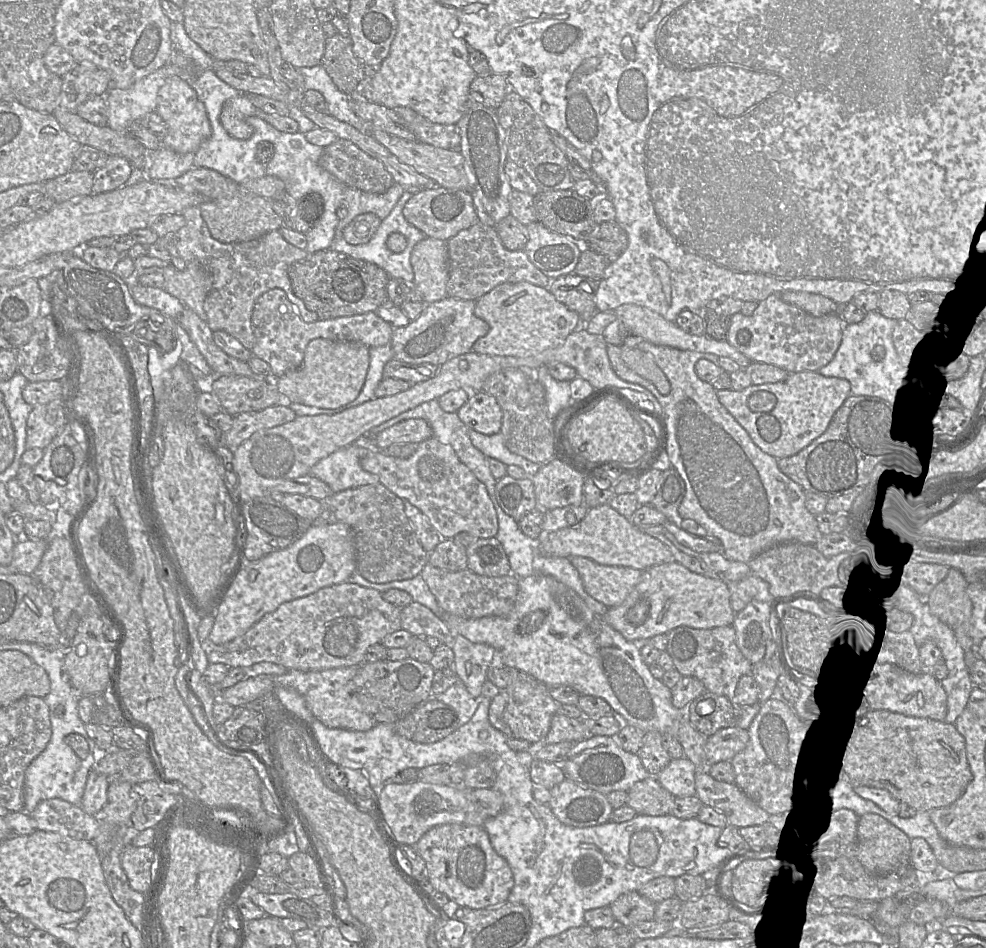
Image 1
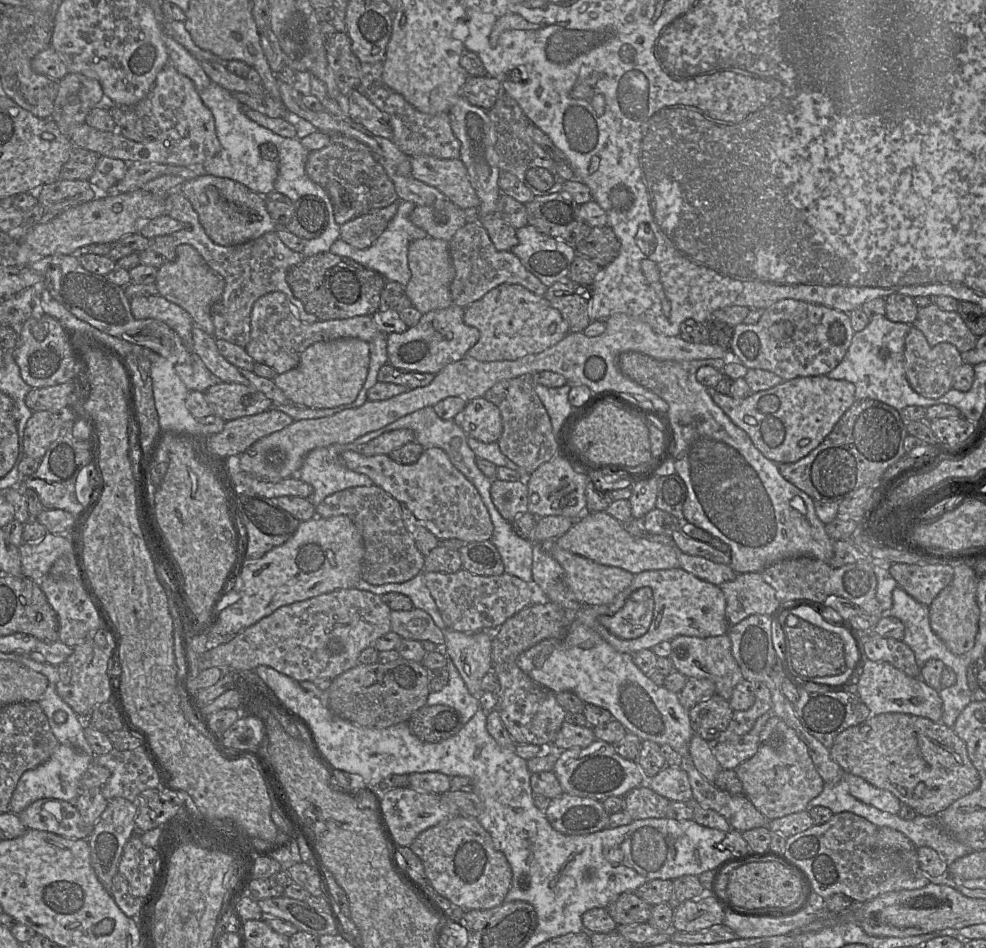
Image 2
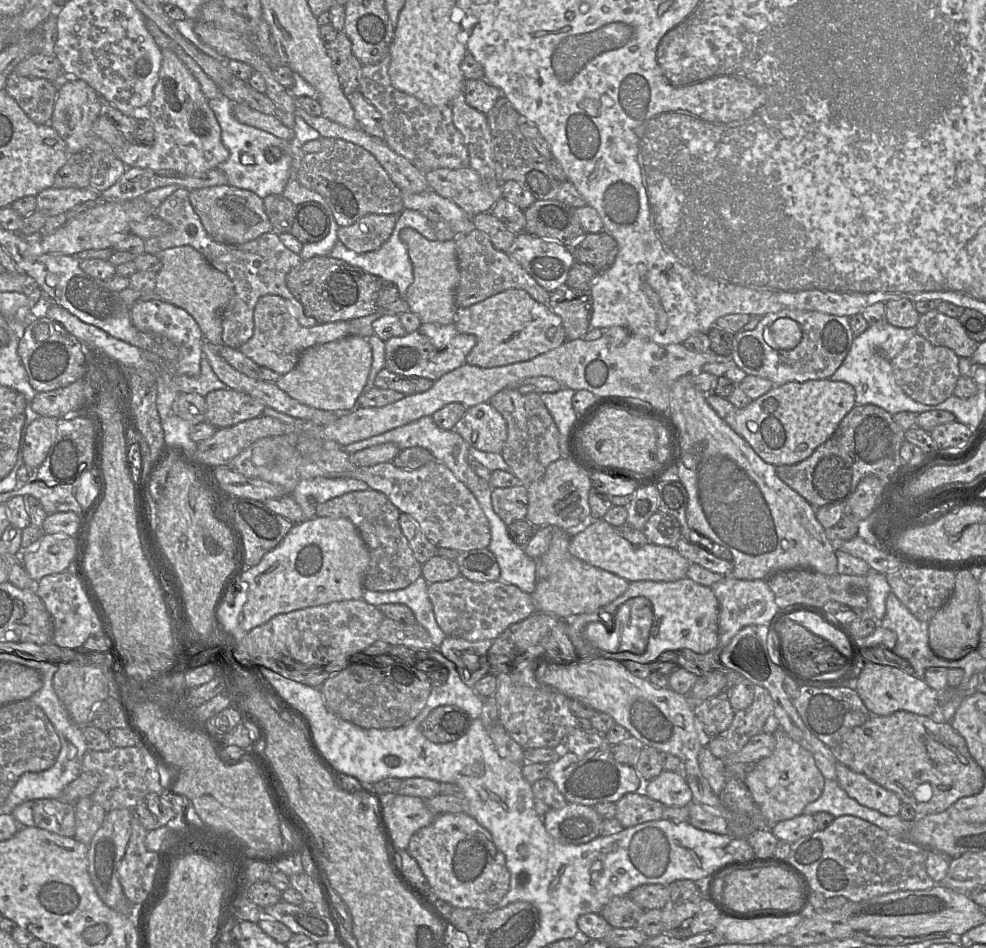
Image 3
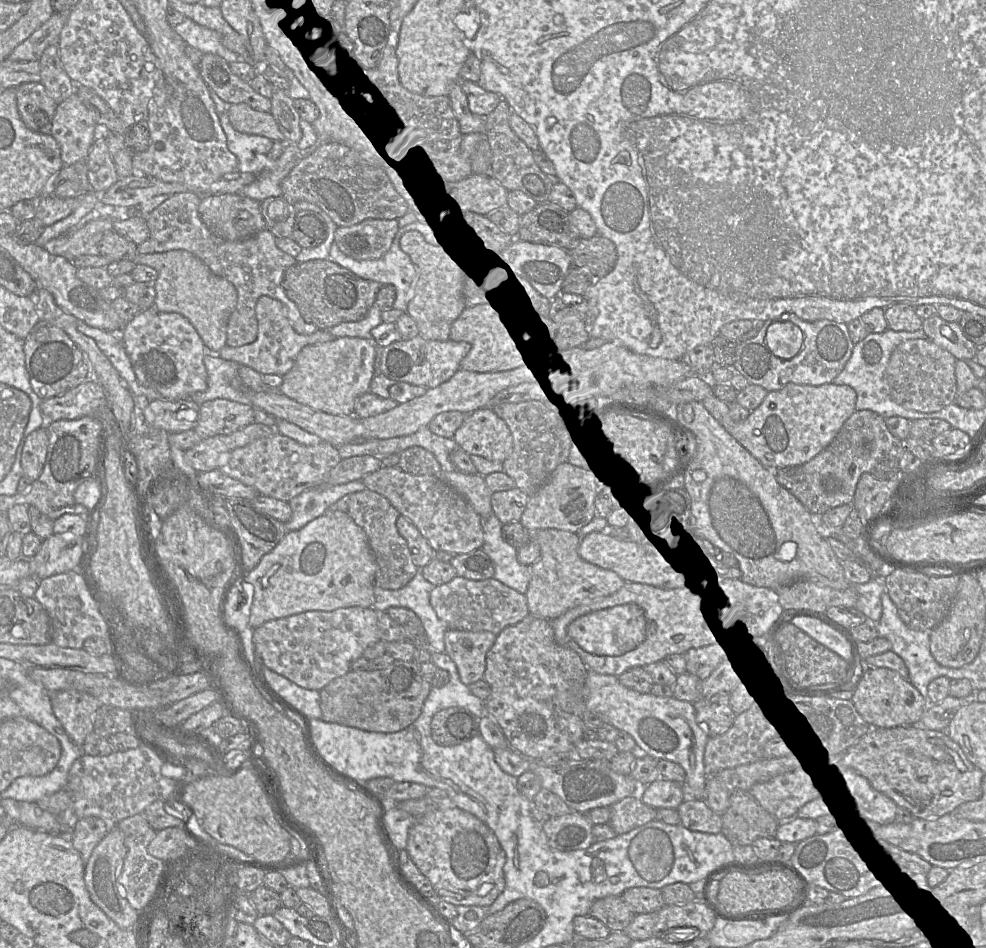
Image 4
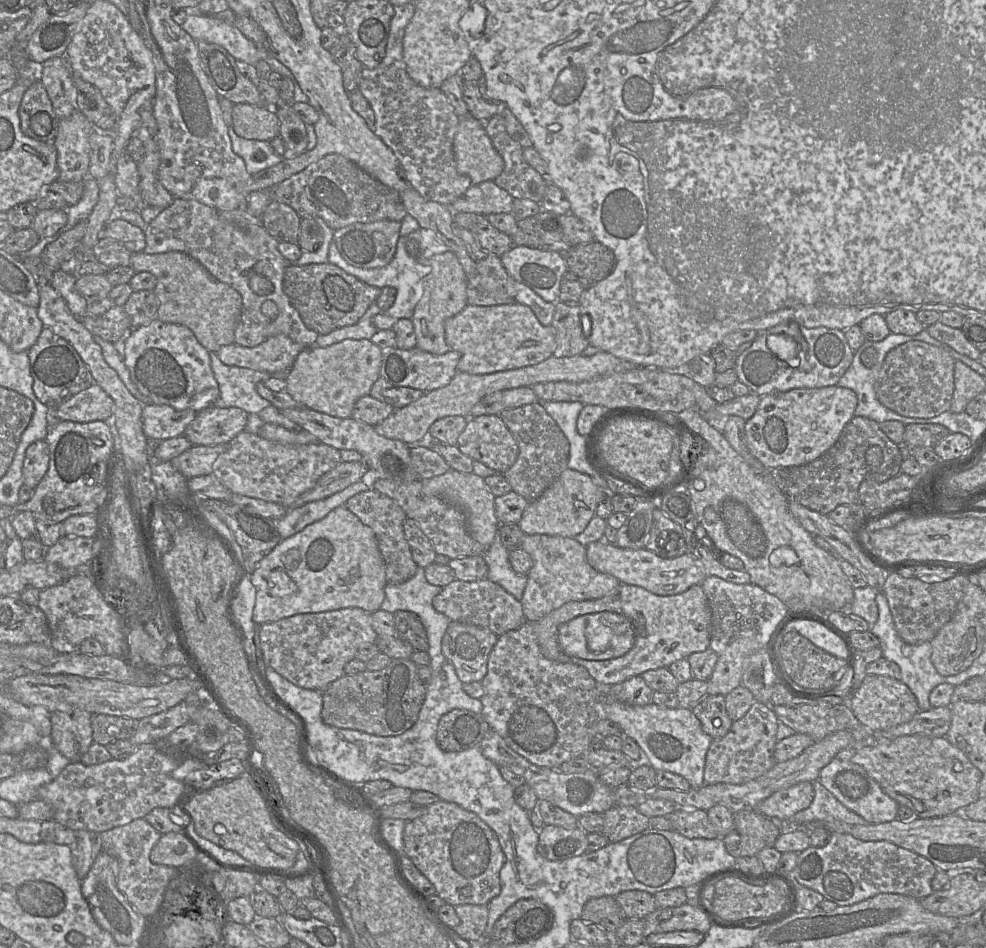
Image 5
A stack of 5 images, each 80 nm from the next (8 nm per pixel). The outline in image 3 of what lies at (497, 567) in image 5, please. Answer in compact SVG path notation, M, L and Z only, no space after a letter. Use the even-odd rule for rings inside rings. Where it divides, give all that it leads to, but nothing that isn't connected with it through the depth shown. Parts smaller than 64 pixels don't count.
M493 507L482 510L489 522L491 533L488 548L500 567L499 580L515 585L528 594L533 593L536 586L536 560L525 554L524 546L516 544L510 538L507 525Z

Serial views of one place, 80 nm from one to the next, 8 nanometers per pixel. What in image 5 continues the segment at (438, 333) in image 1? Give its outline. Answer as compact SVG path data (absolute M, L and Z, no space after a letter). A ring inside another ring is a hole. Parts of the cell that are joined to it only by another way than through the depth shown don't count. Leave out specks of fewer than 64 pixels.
M396 347L382 349L380 377L393 385L409 387L428 393L450 383L458 372L457 365L460 357L461 355L453 350L449 350L443 355L433 355L418 347L410 350Z

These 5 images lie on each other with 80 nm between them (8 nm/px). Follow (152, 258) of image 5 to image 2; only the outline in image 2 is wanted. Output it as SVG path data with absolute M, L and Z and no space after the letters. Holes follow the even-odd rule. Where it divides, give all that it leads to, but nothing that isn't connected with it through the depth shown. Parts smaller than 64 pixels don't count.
M181 244L176 248L175 260L165 261L158 269L156 285L159 295L179 305L190 315L196 326L214 336L211 307L221 297L225 281L220 274L208 266L192 246Z

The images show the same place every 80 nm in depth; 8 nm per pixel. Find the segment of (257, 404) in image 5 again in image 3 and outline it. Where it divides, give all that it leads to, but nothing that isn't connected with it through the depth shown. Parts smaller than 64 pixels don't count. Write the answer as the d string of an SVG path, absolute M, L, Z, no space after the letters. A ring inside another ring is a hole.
M203 352L200 367L201 370L198 376L173 376L172 383L175 390L179 393L197 393L205 397L211 391L228 388L213 372Z

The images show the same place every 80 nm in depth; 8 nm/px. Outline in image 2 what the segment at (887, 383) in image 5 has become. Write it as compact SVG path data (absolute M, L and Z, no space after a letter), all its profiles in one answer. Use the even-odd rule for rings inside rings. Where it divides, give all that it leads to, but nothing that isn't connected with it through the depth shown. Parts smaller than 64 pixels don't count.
M911 325L905 338L904 370L915 392L931 399L943 396L952 388L955 372L962 364L961 353L954 345L942 342L931 346L922 332Z

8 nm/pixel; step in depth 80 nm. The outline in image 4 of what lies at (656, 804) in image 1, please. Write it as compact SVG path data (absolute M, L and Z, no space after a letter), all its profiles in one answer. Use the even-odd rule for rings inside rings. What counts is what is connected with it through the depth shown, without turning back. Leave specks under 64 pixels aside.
M631 795L611 806L609 824L616 835L620 835L655 820L656 815L657 809L645 804L639 797Z

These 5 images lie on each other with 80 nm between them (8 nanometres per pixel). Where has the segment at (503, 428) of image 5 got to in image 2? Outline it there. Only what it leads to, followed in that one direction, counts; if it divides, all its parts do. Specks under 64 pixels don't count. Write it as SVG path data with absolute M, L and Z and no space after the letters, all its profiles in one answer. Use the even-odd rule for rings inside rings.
M485 397L468 401L454 421L463 429L467 437L483 443L498 442L503 433L503 423L498 407Z

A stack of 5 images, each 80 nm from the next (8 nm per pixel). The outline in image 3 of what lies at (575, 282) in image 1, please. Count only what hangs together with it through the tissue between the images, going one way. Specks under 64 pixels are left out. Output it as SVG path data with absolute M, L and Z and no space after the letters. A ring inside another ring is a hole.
M566 285L550 294L549 306L561 317L566 340L583 338L592 317L592 295L589 290L573 290Z

